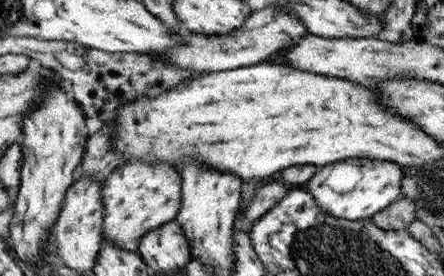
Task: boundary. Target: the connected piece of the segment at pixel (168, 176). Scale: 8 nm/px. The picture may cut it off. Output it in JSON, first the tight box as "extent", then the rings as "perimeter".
{"extent":[103,159,183,252],"perimeter":[[[140,159],[128,161],[103,183],[106,239],[115,242],[119,249],[140,252],[144,237],[175,219],[182,205],[183,179],[180,171],[164,162],[158,165],[146,163]]]}

